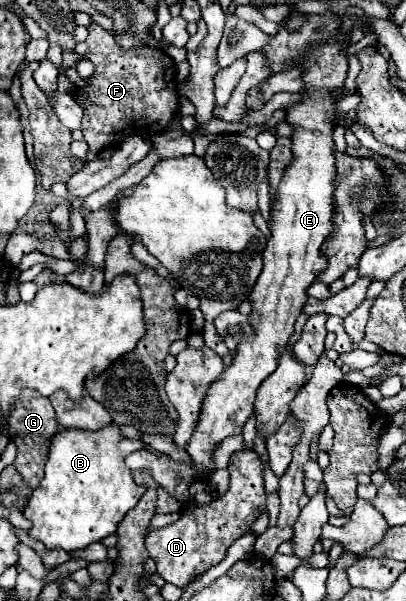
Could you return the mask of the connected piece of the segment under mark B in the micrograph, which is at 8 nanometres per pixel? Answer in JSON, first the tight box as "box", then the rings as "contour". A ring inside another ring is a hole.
{"box":[24,424,146,550],"contour":[[[114,424],[96,432],[78,428],[60,430],[50,444],[46,474],[24,508],[24,516],[34,524],[28,534],[46,548],[60,546],[64,550],[80,550],[114,534],[126,512],[132,510],[146,492],[146,486],[136,484],[124,464],[128,454],[144,446],[140,436],[130,440]]]}

